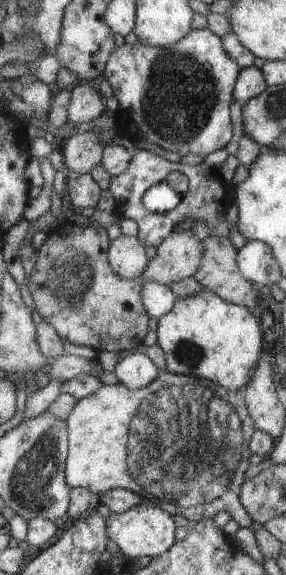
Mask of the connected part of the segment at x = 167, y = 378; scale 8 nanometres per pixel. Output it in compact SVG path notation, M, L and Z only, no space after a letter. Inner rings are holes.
M159 371L151 384L139 388L129 389L124 385L103 385L99 390L91 392L76 402L64 420L69 430L69 453L65 462L65 483L73 487L83 488L95 494L103 494L110 489L123 488L144 495L145 486L141 486L139 476L143 474L143 482L155 488L155 498L163 498L171 494L177 506L187 506L185 502L205 502L193 508L185 508L188 523L197 522L202 517L214 517L218 512L227 511L239 527L251 527L252 520L240 502L240 487L244 485L243 476L249 468L247 444L241 438L241 422L249 422L249 429L253 430L252 420L245 407L245 390L239 389L229 392L219 388L216 383L211 384L208 379L192 378ZM133 426L133 450L135 450L135 468L129 470L129 428Z

